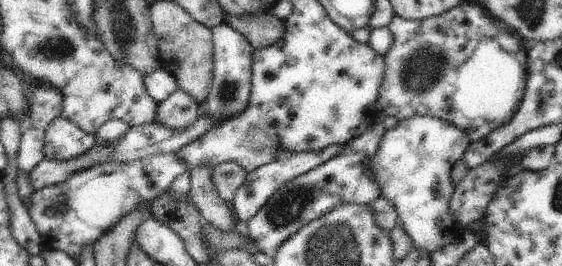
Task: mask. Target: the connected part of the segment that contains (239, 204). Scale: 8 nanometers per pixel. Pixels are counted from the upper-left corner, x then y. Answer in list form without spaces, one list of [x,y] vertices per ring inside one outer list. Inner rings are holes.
[[[330,145],[320,152],[310,152],[308,150],[293,154],[286,159],[278,159],[267,165],[258,167],[256,170],[249,172],[242,182],[242,186],[236,190],[234,198],[230,202],[232,211],[236,220],[249,221],[261,208],[268,202],[268,199],[274,194],[283,184],[295,179],[297,176],[324,164],[330,160],[338,151],[341,151],[346,145]]]

